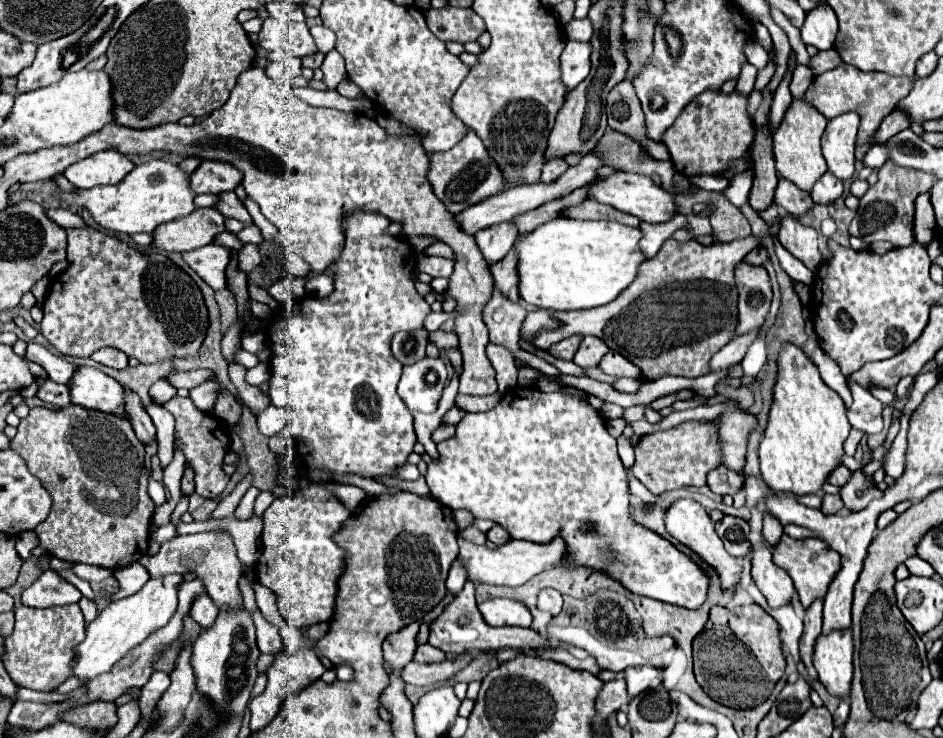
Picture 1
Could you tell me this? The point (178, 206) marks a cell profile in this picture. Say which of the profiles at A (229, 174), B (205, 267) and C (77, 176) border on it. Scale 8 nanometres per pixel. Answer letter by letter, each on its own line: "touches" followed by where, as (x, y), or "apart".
A: touches (190, 186)
B: apart
C: touches (107, 183)

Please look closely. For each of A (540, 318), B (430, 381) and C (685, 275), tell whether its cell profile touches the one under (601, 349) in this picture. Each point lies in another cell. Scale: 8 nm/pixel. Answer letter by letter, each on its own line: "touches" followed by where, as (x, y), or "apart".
A: apart
B: apart
C: touches (600, 339)

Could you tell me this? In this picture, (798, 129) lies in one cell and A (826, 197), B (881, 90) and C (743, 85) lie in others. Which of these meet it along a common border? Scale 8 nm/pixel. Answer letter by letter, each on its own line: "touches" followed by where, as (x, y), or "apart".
A: touches (818, 179)
B: touches (815, 107)
C: apart

